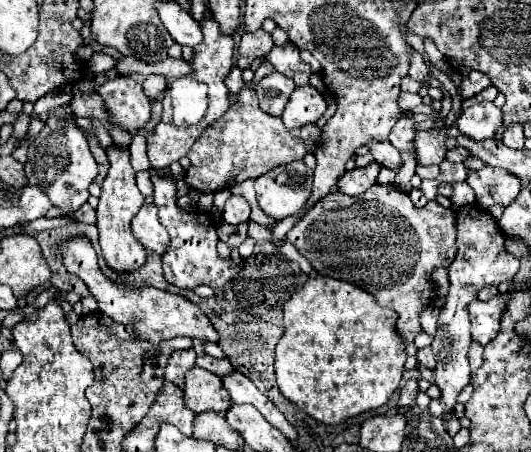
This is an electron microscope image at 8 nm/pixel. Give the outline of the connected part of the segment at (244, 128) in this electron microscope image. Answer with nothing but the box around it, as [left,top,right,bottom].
[186,87,320,193]

